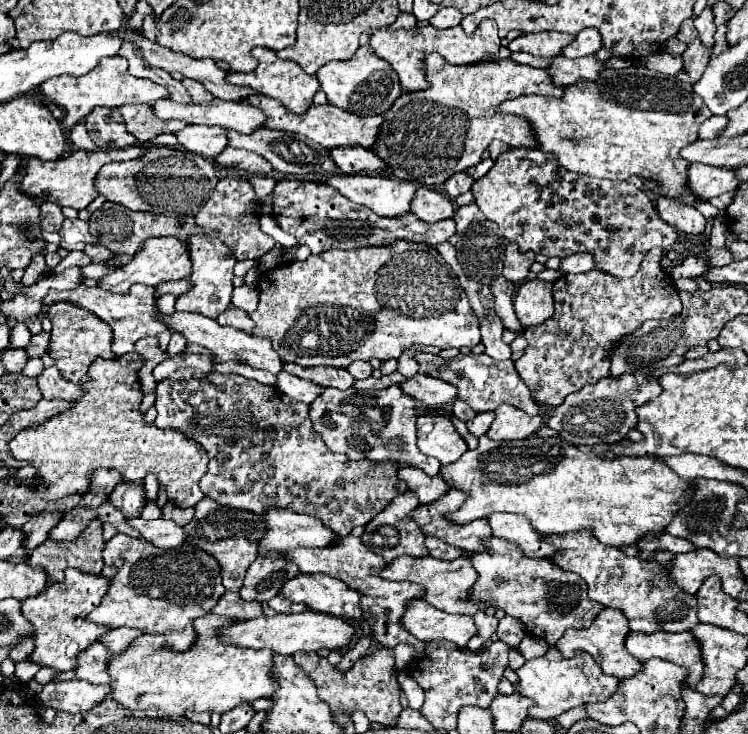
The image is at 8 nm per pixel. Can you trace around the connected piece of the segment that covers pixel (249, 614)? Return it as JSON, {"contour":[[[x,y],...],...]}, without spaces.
{"contour":[[[230,591],[224,593],[224,597],[218,601],[218,605],[212,609],[212,613],[228,615],[228,617],[238,617],[238,619],[240,619],[240,617],[242,617],[242,619],[254,619],[254,617],[264,615],[260,603],[242,601],[238,593],[230,593]]]}

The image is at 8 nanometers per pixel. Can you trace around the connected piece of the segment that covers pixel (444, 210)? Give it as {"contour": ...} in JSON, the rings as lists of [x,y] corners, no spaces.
{"contour":[[[420,187],[412,201],[412,213],[426,223],[438,223],[454,215],[454,205],[448,197],[440,195],[438,191]]]}

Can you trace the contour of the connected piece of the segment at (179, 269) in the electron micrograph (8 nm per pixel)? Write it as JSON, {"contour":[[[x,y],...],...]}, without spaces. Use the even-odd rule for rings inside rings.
{"contour":[[[158,237],[158,239],[148,239],[144,243],[144,249],[140,249],[134,259],[112,271],[110,275],[106,275],[102,281],[100,281],[100,287],[112,291],[112,293],[126,293],[130,291],[130,285],[134,283],[144,283],[144,285],[160,285],[160,283],[166,283],[166,281],[176,281],[176,279],[184,279],[188,277],[192,271],[192,263],[190,263],[190,249],[186,243],[182,243],[180,239],[170,239],[170,237]]]}

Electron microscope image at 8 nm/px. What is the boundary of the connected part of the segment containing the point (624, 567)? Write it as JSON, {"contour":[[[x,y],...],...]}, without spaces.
{"contour":[[[583,529],[565,535],[548,535],[543,541],[552,543],[560,551],[552,561],[566,571],[578,573],[588,583],[590,599],[620,609],[628,615],[630,631],[654,633],[654,631],[692,631],[698,625],[698,603],[694,595],[686,595],[680,587],[670,583],[664,567],[656,561],[642,561],[638,557],[628,557],[616,547],[602,544],[592,530]]]}

